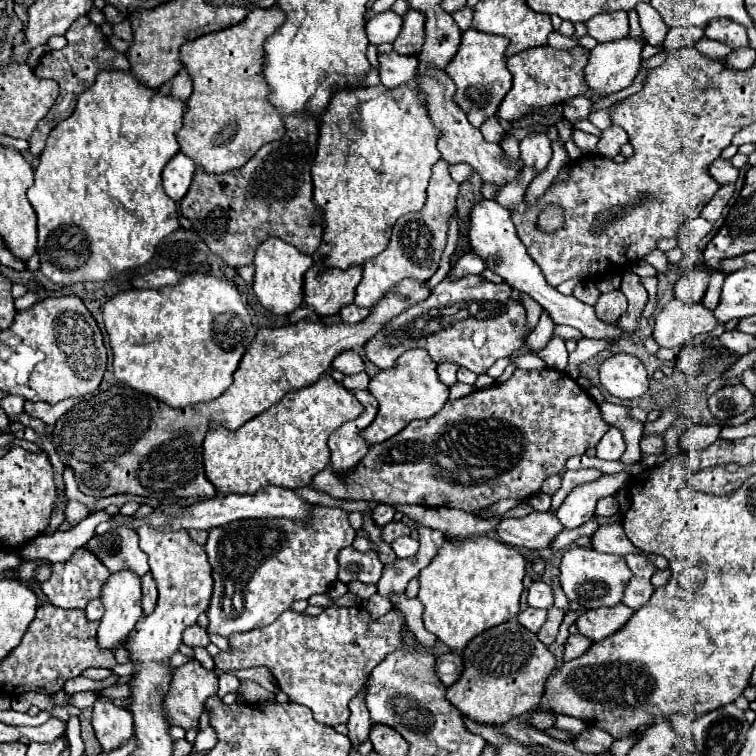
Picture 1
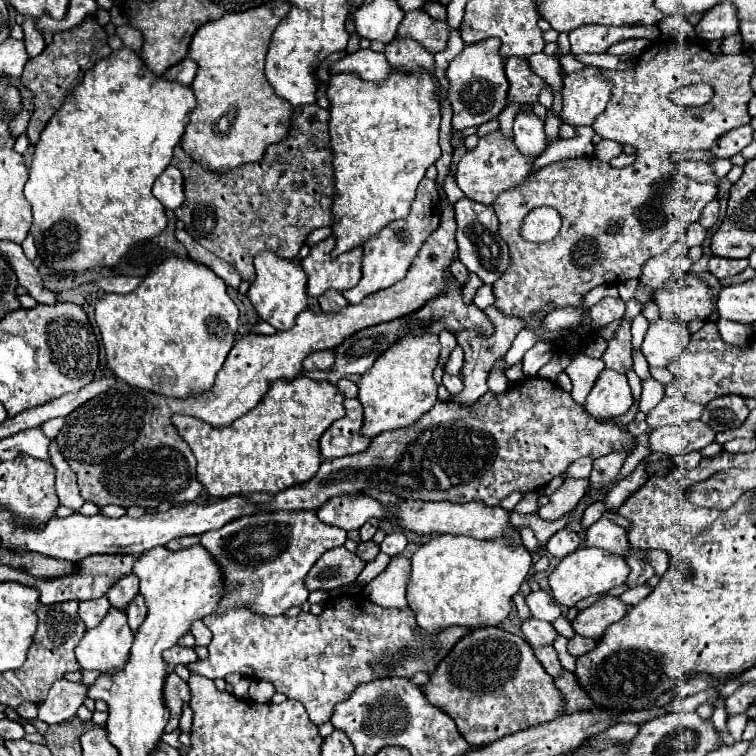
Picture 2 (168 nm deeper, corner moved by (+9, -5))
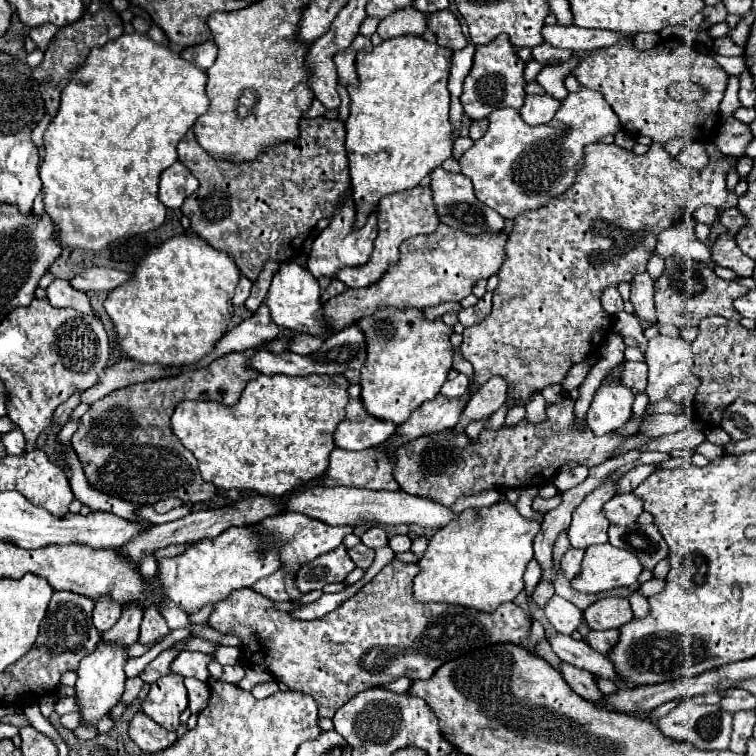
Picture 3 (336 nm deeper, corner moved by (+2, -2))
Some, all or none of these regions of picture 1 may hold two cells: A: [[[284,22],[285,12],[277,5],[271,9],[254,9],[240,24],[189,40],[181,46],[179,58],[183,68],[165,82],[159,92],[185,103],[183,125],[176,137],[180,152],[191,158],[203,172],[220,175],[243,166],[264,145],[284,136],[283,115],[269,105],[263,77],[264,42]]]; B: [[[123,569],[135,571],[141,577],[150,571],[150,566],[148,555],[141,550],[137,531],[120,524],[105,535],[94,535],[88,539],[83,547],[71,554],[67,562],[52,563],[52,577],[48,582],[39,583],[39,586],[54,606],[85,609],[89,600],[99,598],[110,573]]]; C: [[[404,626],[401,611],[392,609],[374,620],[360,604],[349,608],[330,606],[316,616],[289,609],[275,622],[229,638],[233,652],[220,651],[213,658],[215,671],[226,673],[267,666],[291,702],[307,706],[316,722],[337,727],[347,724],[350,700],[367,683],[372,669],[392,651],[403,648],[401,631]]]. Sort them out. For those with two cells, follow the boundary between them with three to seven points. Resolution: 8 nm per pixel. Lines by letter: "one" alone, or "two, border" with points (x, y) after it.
A: two, border (184, 66), (192, 82), (191, 93), (185, 102)
B: two, border (83, 547), (97, 559), (110, 572)
C: one

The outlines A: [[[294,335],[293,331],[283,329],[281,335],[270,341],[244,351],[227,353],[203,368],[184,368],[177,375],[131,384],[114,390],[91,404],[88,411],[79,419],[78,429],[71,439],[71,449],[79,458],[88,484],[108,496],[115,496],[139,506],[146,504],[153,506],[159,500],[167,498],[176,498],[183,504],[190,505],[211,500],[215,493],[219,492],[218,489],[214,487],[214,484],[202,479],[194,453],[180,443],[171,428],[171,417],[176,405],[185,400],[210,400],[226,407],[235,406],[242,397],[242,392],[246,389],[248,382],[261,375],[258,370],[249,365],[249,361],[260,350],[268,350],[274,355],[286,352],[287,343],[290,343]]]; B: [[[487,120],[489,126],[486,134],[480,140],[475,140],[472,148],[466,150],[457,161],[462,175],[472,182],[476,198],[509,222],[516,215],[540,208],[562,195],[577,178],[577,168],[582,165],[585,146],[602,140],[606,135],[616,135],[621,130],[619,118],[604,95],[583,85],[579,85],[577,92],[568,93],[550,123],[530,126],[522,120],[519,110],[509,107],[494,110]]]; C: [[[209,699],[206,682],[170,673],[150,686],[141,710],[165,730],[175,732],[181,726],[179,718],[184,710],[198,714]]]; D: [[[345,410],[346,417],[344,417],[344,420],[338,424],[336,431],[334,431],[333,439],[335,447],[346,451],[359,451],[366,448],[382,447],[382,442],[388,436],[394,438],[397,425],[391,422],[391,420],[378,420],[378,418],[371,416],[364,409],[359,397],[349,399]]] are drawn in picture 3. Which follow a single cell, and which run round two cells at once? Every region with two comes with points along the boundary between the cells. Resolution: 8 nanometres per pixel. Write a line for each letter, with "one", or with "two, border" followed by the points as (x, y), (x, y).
A: one
B: one
C: two, border (185, 677), (184, 685), (188, 708)
D: one

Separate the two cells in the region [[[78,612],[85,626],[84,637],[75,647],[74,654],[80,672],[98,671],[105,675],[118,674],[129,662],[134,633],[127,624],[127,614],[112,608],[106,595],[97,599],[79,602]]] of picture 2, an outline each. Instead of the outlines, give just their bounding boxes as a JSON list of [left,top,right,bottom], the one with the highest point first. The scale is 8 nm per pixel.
[[78,595,112,629],[74,609,134,675]]

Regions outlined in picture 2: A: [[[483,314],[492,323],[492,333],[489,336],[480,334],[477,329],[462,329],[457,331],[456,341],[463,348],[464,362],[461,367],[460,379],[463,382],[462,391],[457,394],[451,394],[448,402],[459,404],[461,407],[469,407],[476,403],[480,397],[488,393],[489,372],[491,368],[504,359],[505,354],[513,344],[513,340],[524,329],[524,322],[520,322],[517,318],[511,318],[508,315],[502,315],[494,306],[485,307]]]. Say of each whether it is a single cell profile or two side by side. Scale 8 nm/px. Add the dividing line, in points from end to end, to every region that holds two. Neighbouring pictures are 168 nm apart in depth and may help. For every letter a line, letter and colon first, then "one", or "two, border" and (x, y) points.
A: one

